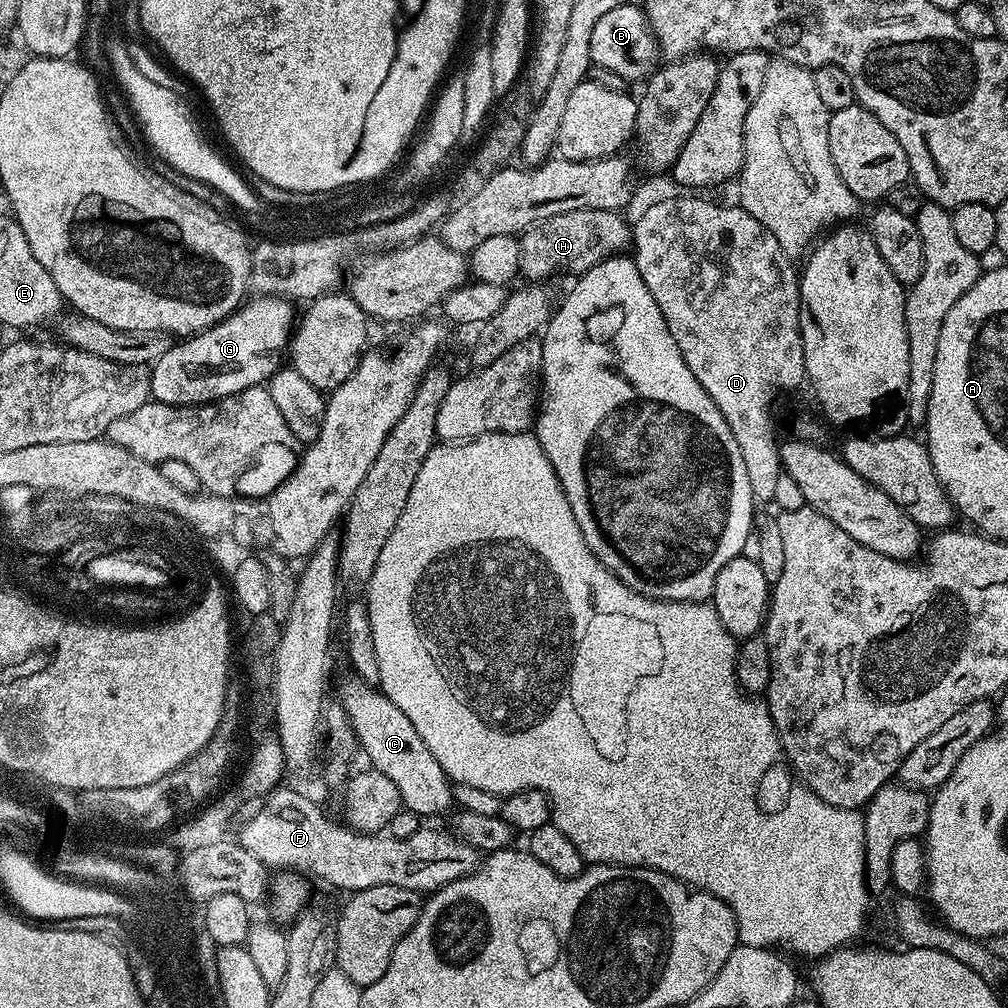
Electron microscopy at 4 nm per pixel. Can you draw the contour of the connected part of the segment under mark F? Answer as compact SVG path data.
M275 787L259 801L260 809L241 826L238 835L239 844L271 869L313 872L326 883L345 888L348 894L370 890L370 886L402 886L431 894L458 878L466 878L482 859L474 846L440 828L422 826L410 838L339 828L324 817L323 810L310 797L284 787Z

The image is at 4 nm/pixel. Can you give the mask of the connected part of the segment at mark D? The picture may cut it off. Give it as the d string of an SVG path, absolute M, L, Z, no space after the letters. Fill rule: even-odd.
M684 194L688 196L668 196L665 200L656 200L637 220L632 229L631 247L636 248L634 259L638 266L638 274L642 274L642 282L646 282L646 290L654 294L654 302L658 302L658 310L662 310L662 318L666 318L666 326L670 334L674 334L674 342L678 342L678 350L682 350L682 358L686 358L686 366L702 382L706 394L714 398L718 410L726 418L730 430L734 428L770 428L777 429L777 421L772 417L772 403L779 392L788 392L806 380L804 370L804 347L800 333L800 278L793 257L787 256L778 246L778 238L751 216L745 208L728 204L715 204L712 200L703 200L700 194Z

